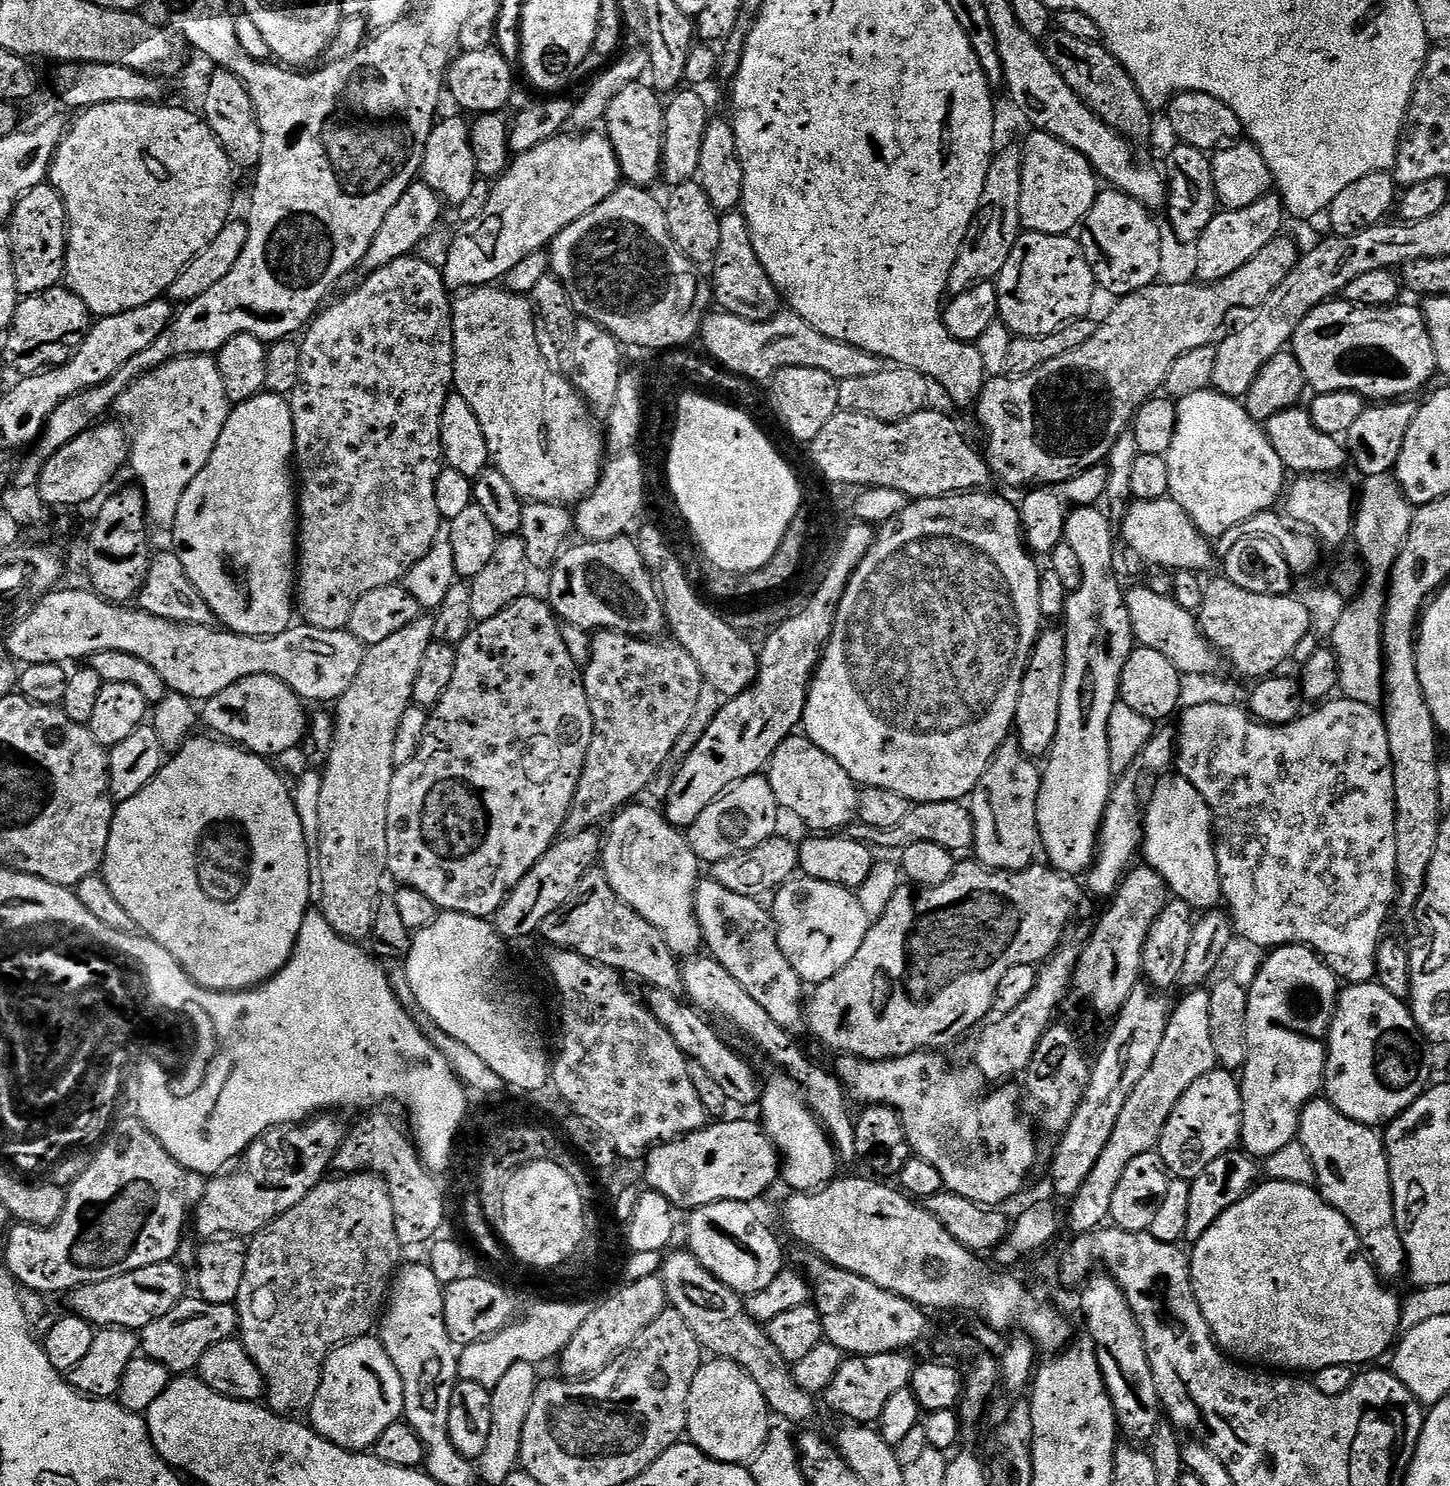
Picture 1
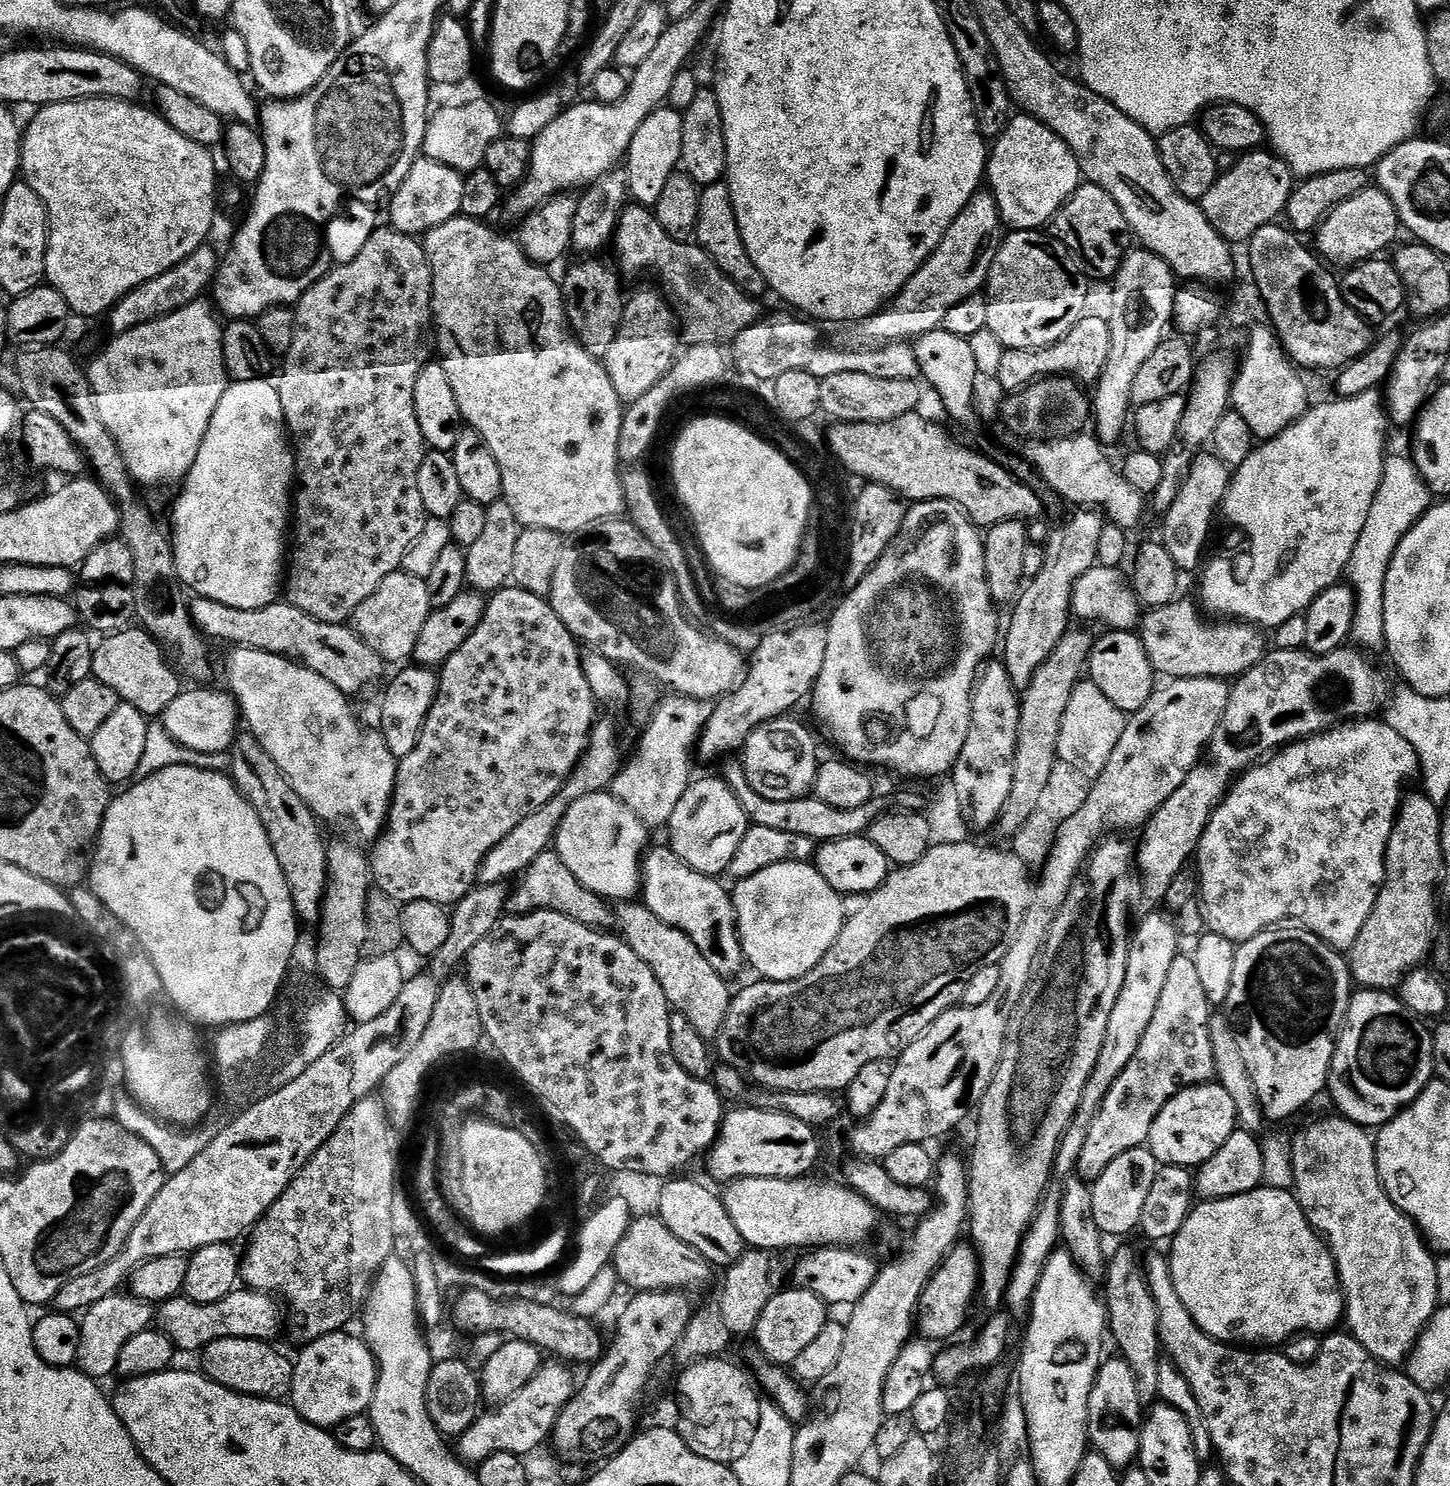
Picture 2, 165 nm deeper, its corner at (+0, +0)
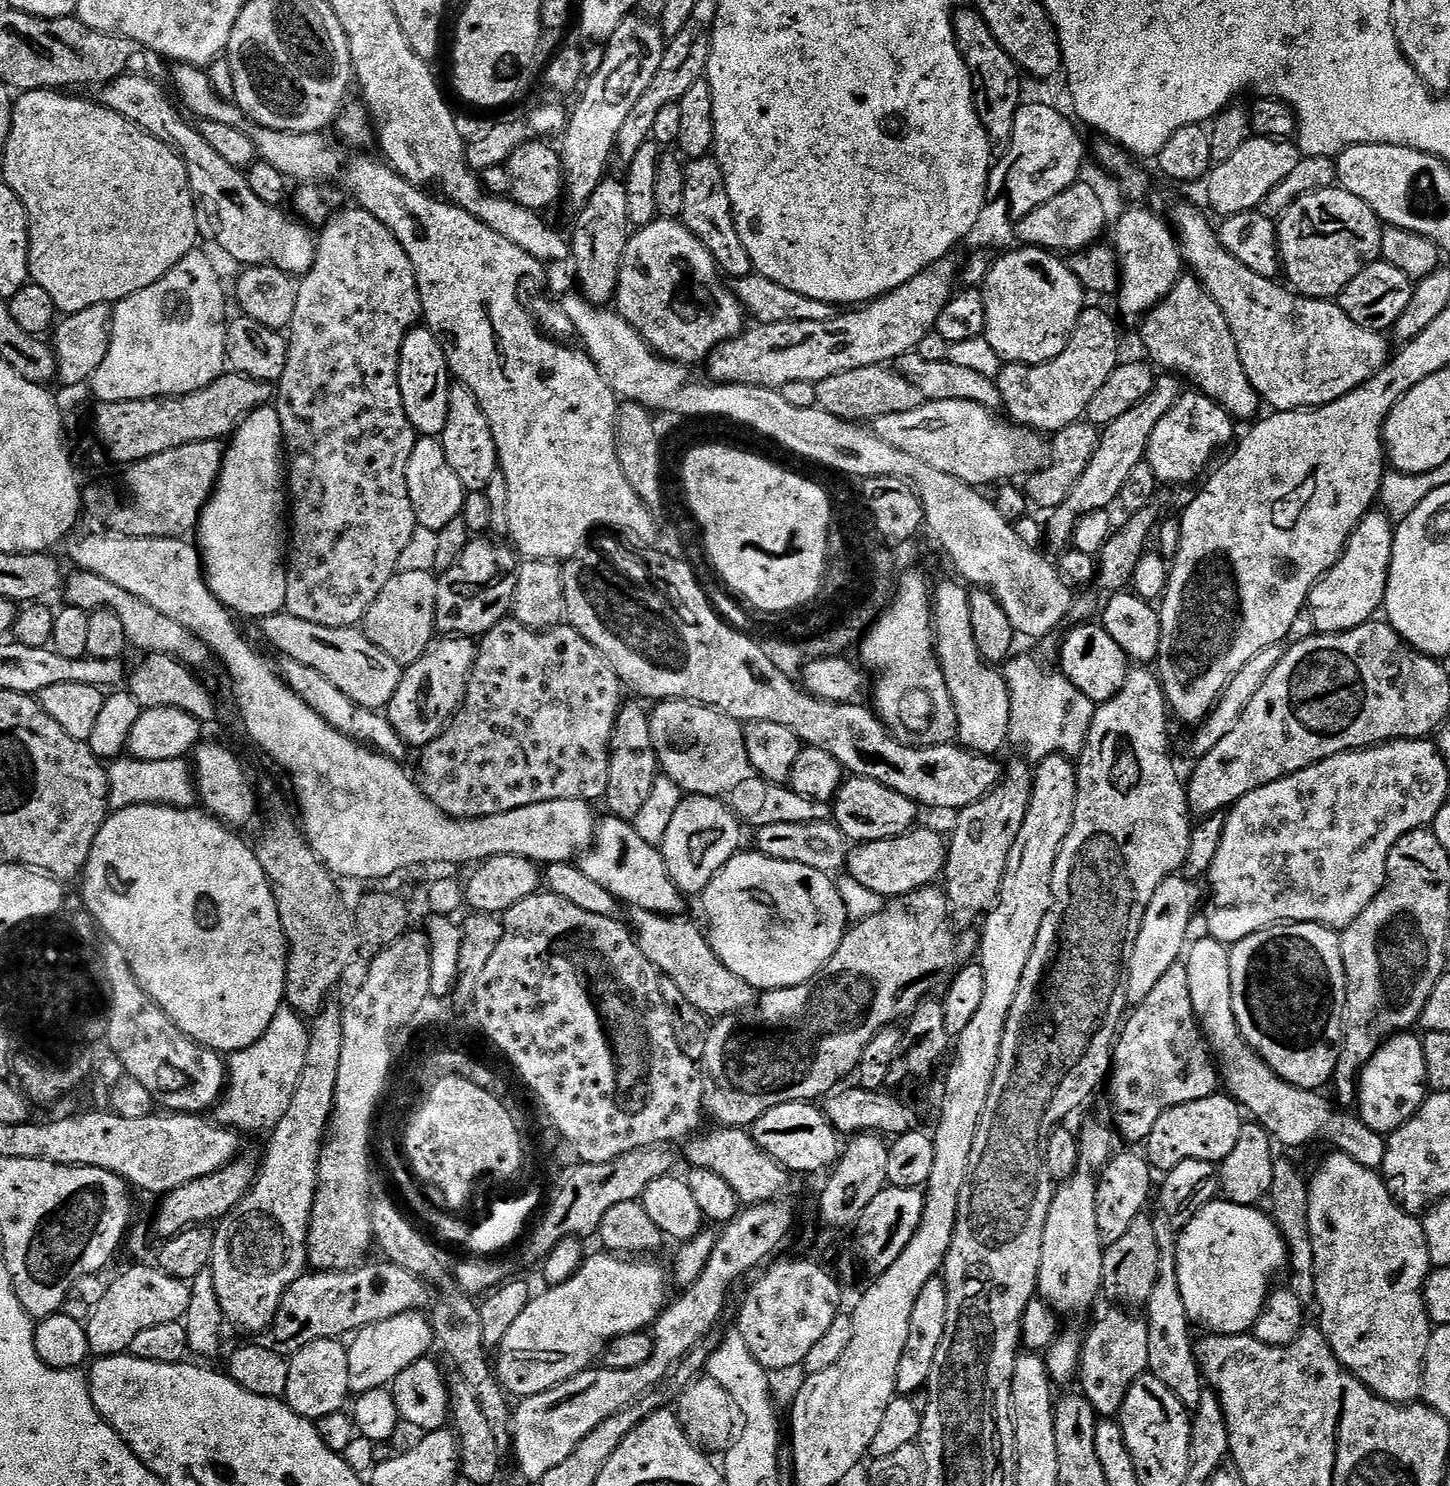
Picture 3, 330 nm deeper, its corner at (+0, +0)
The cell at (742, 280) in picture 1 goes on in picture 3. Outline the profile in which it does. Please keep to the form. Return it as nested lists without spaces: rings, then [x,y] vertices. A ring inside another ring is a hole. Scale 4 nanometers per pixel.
[[[711,155],[689,159],[683,165],[685,198],[682,223],[704,243],[706,250],[714,258],[717,269],[725,277],[739,278],[753,275],[752,259],[738,238],[736,223],[732,217],[730,194],[726,194],[726,182],[720,169],[720,163]]]

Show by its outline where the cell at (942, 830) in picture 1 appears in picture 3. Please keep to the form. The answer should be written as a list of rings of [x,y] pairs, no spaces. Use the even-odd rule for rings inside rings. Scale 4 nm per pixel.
[[[661,700],[651,709],[648,722],[659,771],[674,781],[682,793],[722,802],[735,814],[737,820],[745,825],[752,824],[753,829],[774,826],[781,822],[809,824],[829,819],[830,808],[825,801],[802,798],[802,794],[794,794],[792,788],[784,784],[772,784],[756,773],[744,750],[745,725],[741,721],[730,718],[709,704],[695,704],[693,700]]]

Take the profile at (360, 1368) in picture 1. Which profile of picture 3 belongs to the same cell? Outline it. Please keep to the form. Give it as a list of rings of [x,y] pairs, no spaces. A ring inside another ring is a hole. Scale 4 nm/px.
[[[339,1339],[315,1340],[291,1353],[283,1394],[286,1403],[302,1418],[313,1422],[321,1420],[326,1414],[341,1411],[350,1400],[347,1354],[347,1347]]]

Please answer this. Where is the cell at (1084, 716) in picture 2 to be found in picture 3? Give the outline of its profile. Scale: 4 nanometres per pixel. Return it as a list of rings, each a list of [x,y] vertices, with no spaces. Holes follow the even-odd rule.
[[[1026,654],[1011,657],[1002,671],[1011,702],[1009,743],[1018,746],[1030,762],[1042,761],[1048,755],[1079,755],[1096,709],[1093,701],[1063,674],[1046,672],[1036,659]]]

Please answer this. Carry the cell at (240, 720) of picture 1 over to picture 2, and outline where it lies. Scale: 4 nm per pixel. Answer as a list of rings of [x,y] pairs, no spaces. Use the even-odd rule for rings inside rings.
[[[192,686],[189,689],[189,692],[188,689],[180,691],[178,698],[166,706],[162,713],[162,727],[184,748],[213,754],[227,753],[237,735],[236,723],[239,725],[242,720],[236,700],[231,692],[215,692],[212,686]]]

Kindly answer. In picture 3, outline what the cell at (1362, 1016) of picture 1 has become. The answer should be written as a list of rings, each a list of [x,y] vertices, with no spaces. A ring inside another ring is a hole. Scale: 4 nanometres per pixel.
[[[1405,1030],[1389,1036],[1360,1070],[1358,1115],[1360,1121],[1370,1126],[1370,1130],[1381,1134],[1395,1132],[1419,1110],[1426,1099],[1426,1058],[1422,1058],[1422,1039],[1412,1034]]]

